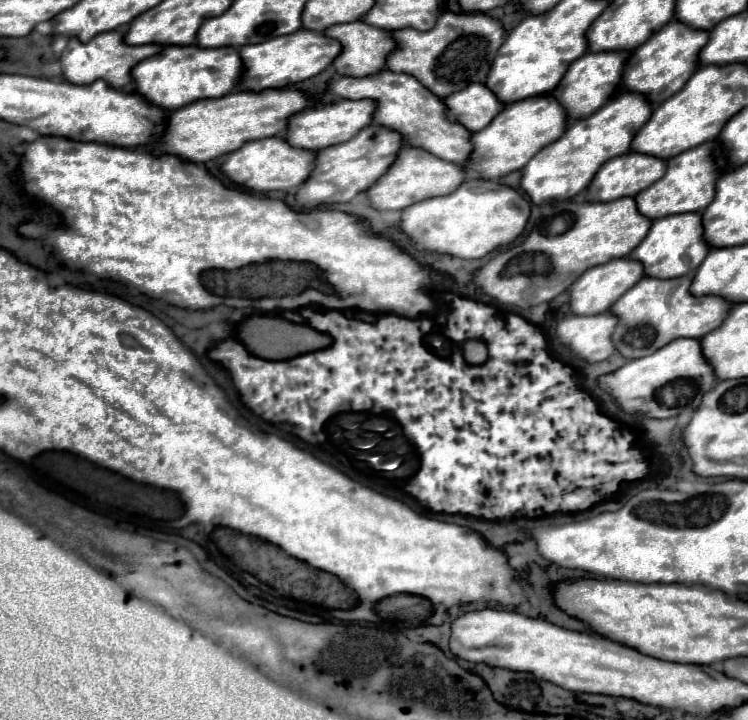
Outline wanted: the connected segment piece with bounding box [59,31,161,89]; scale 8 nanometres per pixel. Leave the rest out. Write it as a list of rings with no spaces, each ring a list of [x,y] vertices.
[[[107,31],[107,33],[99,33],[89,43],[81,43],[75,37],[69,39],[69,43],[67,43],[59,61],[61,61],[63,77],[69,83],[87,85],[89,81],[103,79],[103,81],[109,81],[109,85],[113,85],[113,89],[125,89],[125,87],[131,85],[129,71],[133,69],[133,65],[137,65],[145,57],[151,57],[159,51],[161,51],[159,45],[139,45],[139,47],[125,45],[123,43],[123,31]]]

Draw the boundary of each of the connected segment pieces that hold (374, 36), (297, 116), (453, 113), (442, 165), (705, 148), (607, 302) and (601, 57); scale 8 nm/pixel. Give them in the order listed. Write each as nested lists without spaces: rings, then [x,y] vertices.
[[[365,21],[331,25],[329,29],[325,29],[325,35],[341,43],[341,53],[335,57],[331,65],[339,75],[345,77],[367,77],[385,69],[385,59],[395,49],[395,41],[391,33],[385,33],[383,29],[373,29],[373,25],[365,25]]]
[[[333,101],[327,105],[307,107],[299,113],[293,113],[293,117],[289,117],[285,141],[291,147],[299,147],[307,151],[319,151],[329,145],[349,141],[349,137],[355,137],[365,125],[371,123],[373,109],[375,109],[373,101]]]
[[[483,83],[467,85],[465,89],[451,93],[443,99],[443,105],[447,109],[447,119],[469,131],[481,131],[503,109],[501,101],[497,101]]]
[[[401,147],[397,153],[397,159],[393,165],[365,191],[371,207],[379,211],[401,211],[425,197],[439,197],[445,193],[451,193],[465,181],[465,173],[459,165],[453,165],[449,161],[441,161],[439,157],[433,157],[431,153],[425,153],[425,149],[413,149],[413,147]]]
[[[703,143],[693,149],[687,149],[685,153],[679,153],[677,157],[671,157],[667,161],[667,171],[665,175],[655,181],[651,187],[643,189],[641,193],[635,195],[637,211],[649,219],[659,219],[667,215],[677,215],[677,213],[701,213],[709,201],[713,201],[715,193],[715,181],[721,173],[721,163],[713,161],[713,145],[717,143]]]
[[[627,257],[613,259],[613,261],[605,263],[605,265],[597,265],[593,269],[587,269],[571,285],[569,311],[573,315],[597,315],[597,313],[605,313],[613,305],[613,301],[617,301],[617,297],[621,297],[621,293],[625,293],[625,289],[631,289],[641,277],[643,277],[641,265],[637,265],[637,261],[629,261]]]
[[[605,51],[605,53],[585,53],[579,57],[565,73],[557,89],[551,91],[551,95],[559,101],[559,105],[565,109],[567,119],[581,119],[589,117],[589,113],[595,113],[601,105],[605,105],[621,83],[621,65],[625,63],[625,57],[629,53],[623,51]]]

